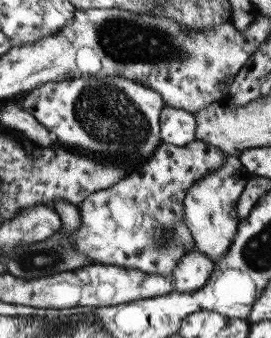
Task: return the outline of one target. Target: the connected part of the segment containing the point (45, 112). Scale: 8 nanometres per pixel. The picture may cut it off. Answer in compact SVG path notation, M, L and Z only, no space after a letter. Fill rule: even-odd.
M88 75L70 80L46 81L26 92L18 103L20 109L31 114L52 134L54 143L79 156L120 162L124 168L138 166L160 144L158 115L163 106L161 96L151 88L116 75Z

